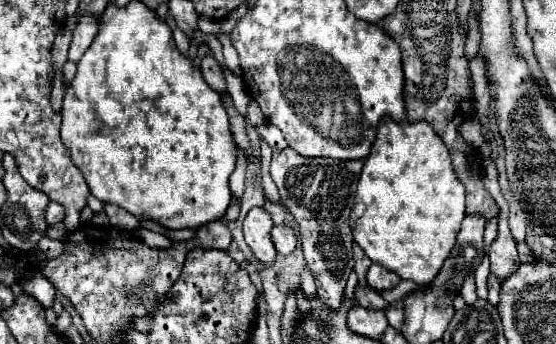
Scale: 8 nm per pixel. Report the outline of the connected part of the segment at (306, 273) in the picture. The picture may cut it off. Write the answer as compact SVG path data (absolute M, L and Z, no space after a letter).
M305 267L303 273L301 273L301 289L307 293L307 295L315 295L315 279L313 279L313 273Z

